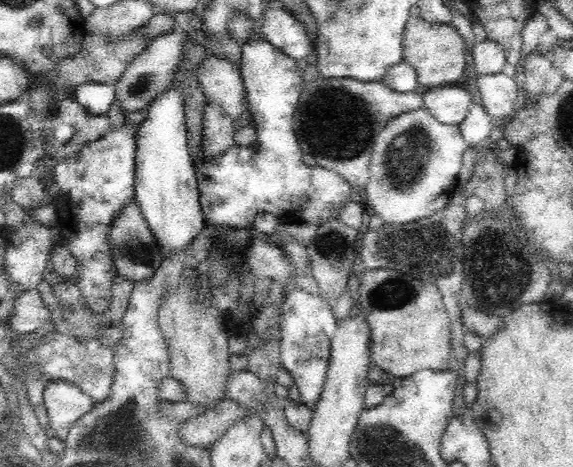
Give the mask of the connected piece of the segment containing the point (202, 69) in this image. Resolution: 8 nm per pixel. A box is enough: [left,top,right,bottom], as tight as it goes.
[196,55,247,120]

